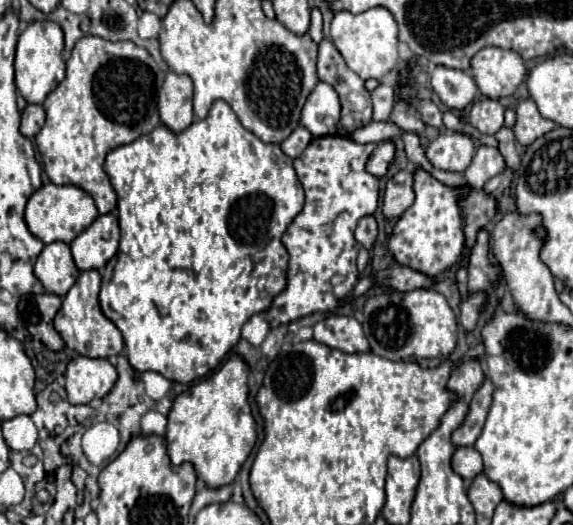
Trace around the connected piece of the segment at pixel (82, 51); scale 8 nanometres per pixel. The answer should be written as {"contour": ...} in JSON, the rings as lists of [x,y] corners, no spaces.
{"contour":[[[84,35],[72,49],[66,61],[66,79],[46,97],[42,103],[46,109],[46,123],[36,135],[36,148],[42,155],[42,167],[50,181],[56,185],[76,185],[92,195],[100,213],[110,213],[116,209],[116,191],[104,171],[104,157],[126,143],[148,133],[148,113],[152,111],[150,131],[160,123],[156,107],[156,87],[154,87],[154,59],[142,47],[132,41],[106,41],[96,35]]]}

